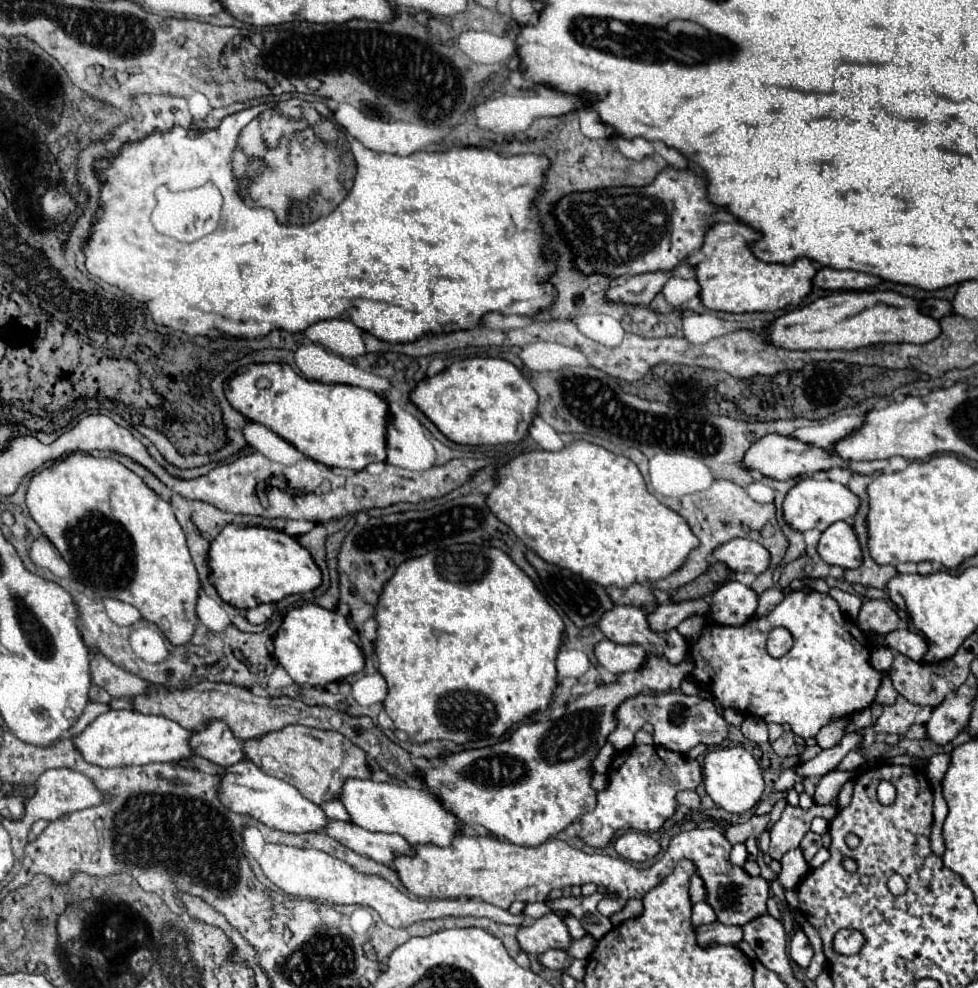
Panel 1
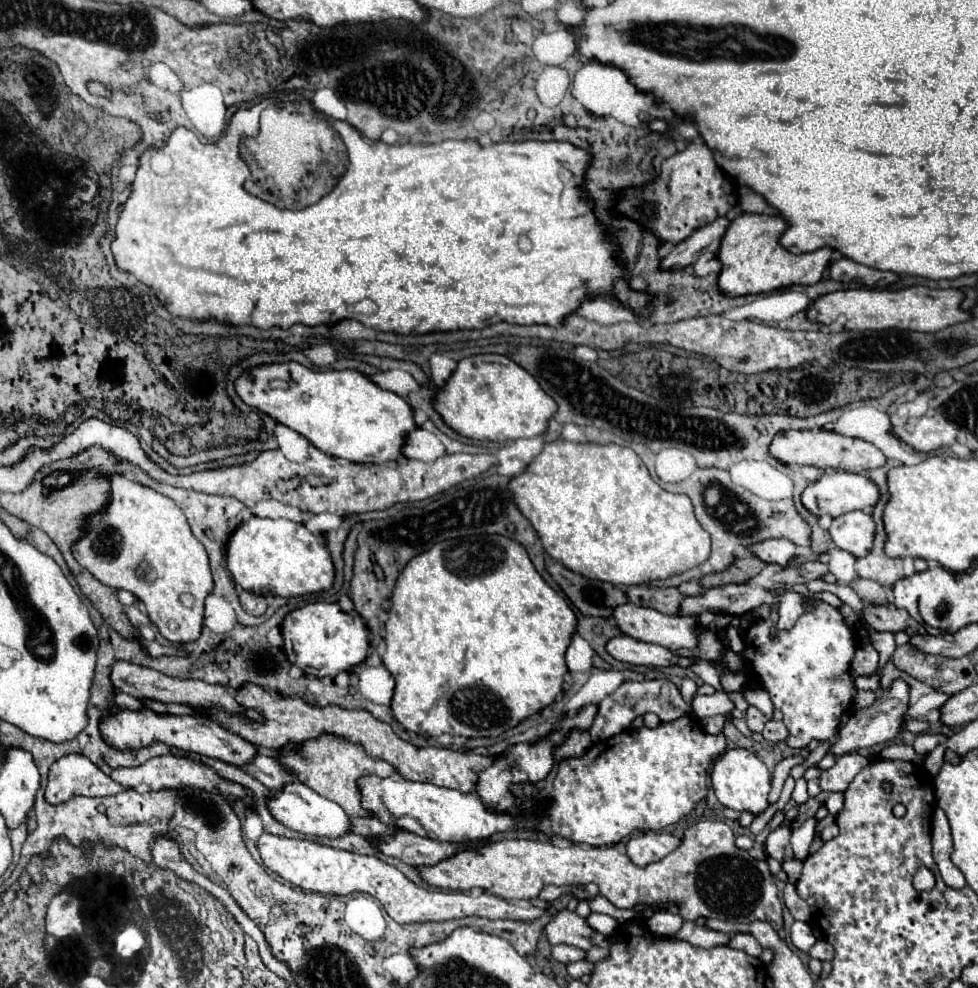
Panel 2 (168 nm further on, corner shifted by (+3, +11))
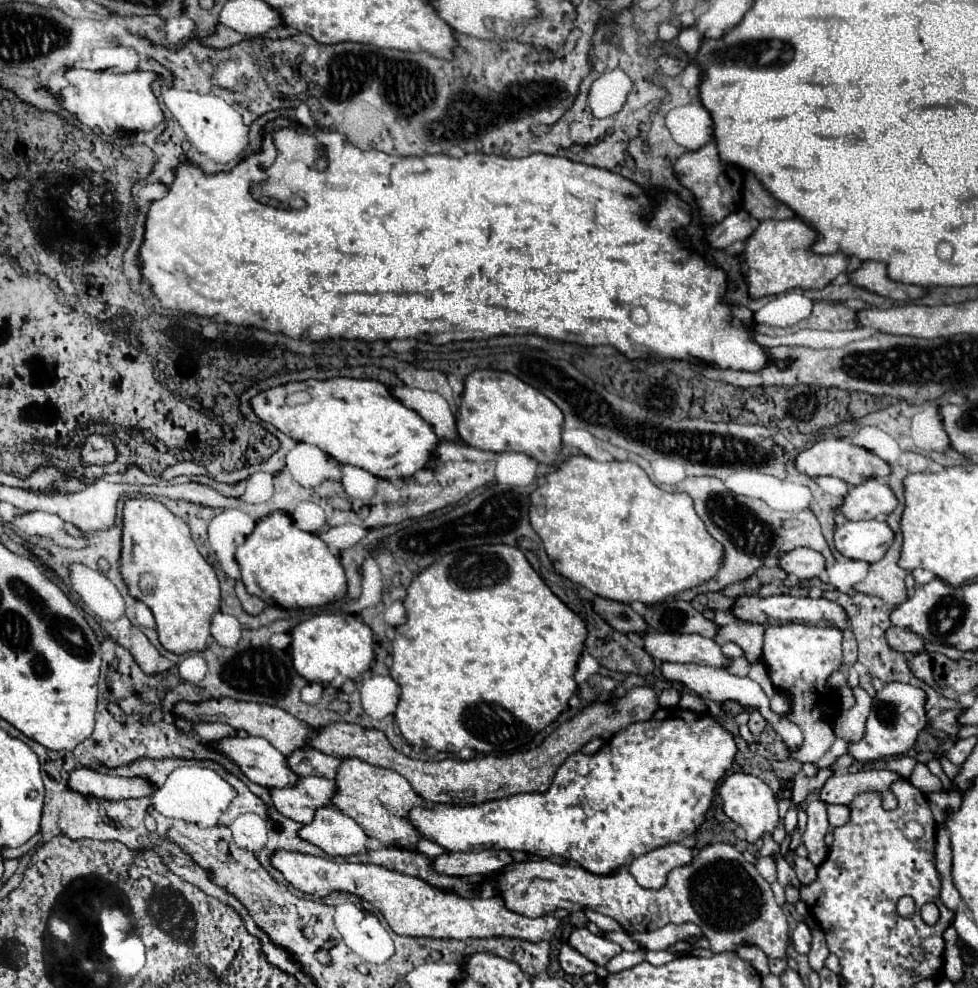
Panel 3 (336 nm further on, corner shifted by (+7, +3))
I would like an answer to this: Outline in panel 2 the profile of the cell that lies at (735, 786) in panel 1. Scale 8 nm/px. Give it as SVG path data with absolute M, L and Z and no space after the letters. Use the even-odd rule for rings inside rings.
M734 748L734 750L726 750L712 766L712 786L714 792L718 796L718 800L736 810L736 812L750 812L754 816L762 814L770 802L768 802L768 792L770 792L770 772L766 768L766 764L752 752L742 750L742 748Z

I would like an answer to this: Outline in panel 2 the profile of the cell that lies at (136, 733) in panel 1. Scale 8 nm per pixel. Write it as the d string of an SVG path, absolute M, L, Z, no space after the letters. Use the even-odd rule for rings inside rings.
M120 710L118 714L112 714L108 718L104 718L100 722L100 732L104 736L104 740L118 748L118 750L126 750L126 748L142 748L148 746L154 740L160 740L168 746L180 748L180 750L190 750L190 752L198 752L202 756L208 758L218 758L224 760L228 764L234 766L244 766L250 764L258 752L258 748L244 740L242 736L228 732L226 728L222 728L220 724L216 724L210 718L196 718L196 716L172 716L172 714L156 714L152 710L140 710L140 712L132 712L132 710Z

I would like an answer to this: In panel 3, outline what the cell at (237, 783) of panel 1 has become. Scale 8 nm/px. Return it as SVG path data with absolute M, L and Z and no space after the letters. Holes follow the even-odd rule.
M332 806L318 808L314 820L298 830L298 836L318 848L328 856L350 856L356 852L366 852L364 830L346 814Z

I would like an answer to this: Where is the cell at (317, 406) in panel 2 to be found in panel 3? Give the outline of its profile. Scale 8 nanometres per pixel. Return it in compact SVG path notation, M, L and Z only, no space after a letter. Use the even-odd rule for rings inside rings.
M330 378L288 382L260 392L250 400L254 414L276 426L286 436L314 444L340 464L352 464L372 472L376 478L398 480L412 476L432 460L438 438L430 424L426 424L414 410L396 400L390 390L376 380L358 378ZM296 390L308 390L312 396L308 404L288 406L284 398Z

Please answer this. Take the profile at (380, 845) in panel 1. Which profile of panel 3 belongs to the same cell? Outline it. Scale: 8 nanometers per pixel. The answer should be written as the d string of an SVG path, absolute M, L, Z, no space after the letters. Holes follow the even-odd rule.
M482 850L482 852L444 852L432 858L432 870L446 876L470 878L490 876L500 872L512 858L506 850Z

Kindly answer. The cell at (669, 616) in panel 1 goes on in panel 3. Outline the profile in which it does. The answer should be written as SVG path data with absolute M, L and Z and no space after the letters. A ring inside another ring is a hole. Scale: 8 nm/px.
M752 594L752 596L738 596L734 600L734 606L730 608L730 612L744 622L749 622L749 612L755 614L755 612L765 612L768 620L776 620L776 624L810 624L810 626L834 626L834 628L840 628L840 630L846 630L848 628L848 618L846 618L846 612L844 608L840 608L836 602L832 600L826 600L826 598L810 598L810 596L802 596L802 598L796 598L796 596L758 596L758 594Z

